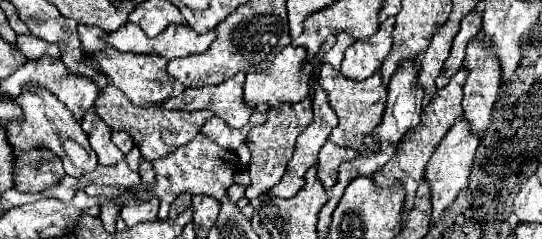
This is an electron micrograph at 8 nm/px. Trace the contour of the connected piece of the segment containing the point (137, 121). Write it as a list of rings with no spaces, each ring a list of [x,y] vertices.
[[[108,84],[106,92],[102,92],[96,102],[94,102],[96,114],[112,128],[112,130],[124,130],[132,136],[134,144],[140,148],[142,156],[146,160],[158,160],[162,156],[168,156],[176,148],[188,144],[202,128],[202,124],[212,118],[214,114],[210,110],[194,110],[194,112],[184,112],[184,110],[166,110],[162,106],[150,106],[150,108],[138,108],[126,100],[124,92],[118,92],[118,88],[112,88]]]

